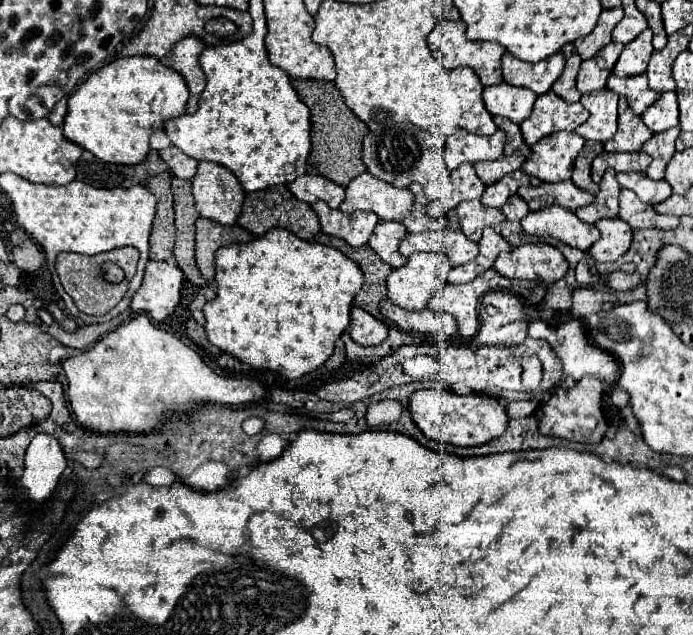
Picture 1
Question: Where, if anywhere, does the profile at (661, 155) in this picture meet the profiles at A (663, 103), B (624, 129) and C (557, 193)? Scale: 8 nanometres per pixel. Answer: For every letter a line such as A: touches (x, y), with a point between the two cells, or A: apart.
A: touches (665, 130)
B: touches (646, 140)
C: apart

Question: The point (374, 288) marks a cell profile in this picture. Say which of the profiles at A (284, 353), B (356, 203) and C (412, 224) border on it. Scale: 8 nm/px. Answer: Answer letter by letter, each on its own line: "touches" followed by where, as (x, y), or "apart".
A: touches (350, 259)
B: apart
C: apart

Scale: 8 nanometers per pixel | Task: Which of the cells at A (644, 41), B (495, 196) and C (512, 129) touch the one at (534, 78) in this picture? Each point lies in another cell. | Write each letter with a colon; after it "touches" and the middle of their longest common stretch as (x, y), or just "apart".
A: apart
B: apart
C: apart

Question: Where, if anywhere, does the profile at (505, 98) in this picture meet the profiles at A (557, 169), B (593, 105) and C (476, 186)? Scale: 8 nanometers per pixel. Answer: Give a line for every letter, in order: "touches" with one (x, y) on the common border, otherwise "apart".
A: apart
B: apart
C: apart

